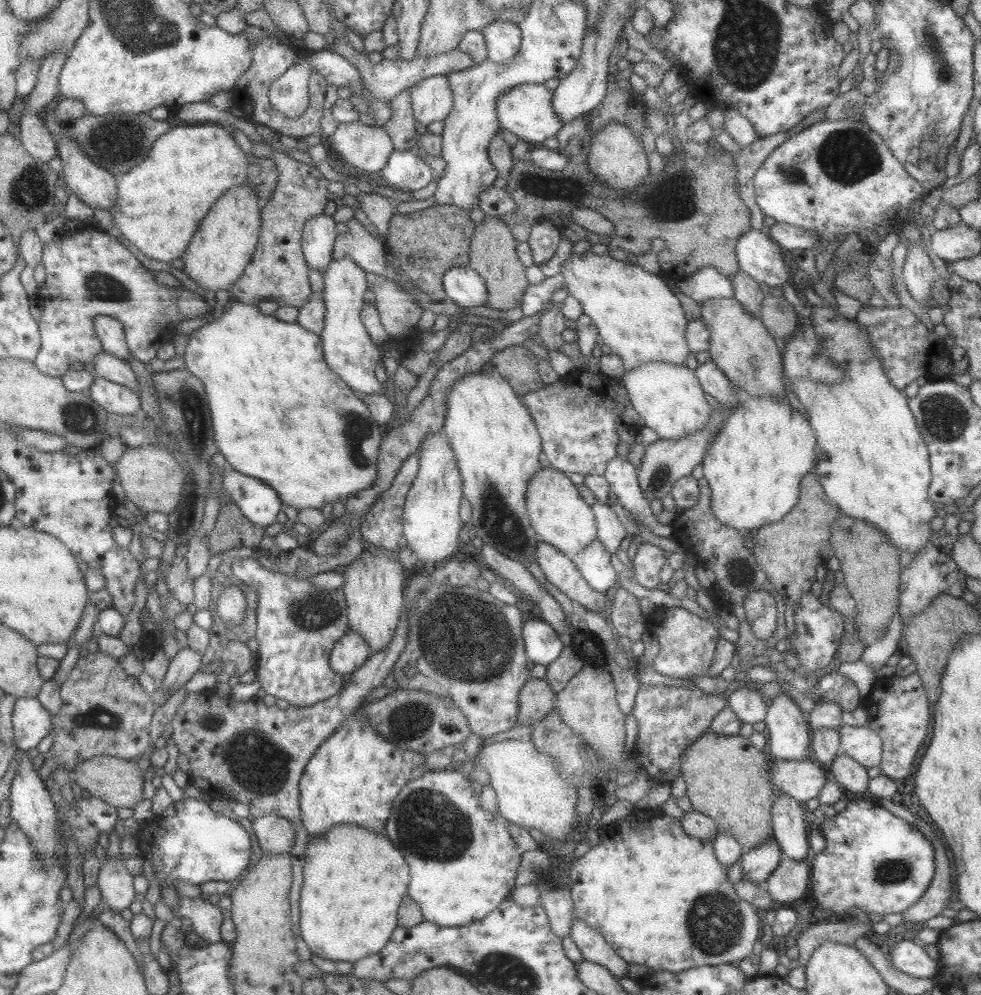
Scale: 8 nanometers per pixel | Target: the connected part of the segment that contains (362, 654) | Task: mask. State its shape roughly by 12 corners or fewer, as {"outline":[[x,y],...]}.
{"outline":[[349,630],[331,647],[333,672],[348,676],[370,654],[364,638]]}

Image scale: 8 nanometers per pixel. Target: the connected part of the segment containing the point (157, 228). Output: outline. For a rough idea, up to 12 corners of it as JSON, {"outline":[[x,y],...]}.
{"outline":[[221,124],[174,126],[116,178],[115,225],[180,258],[247,178]]}

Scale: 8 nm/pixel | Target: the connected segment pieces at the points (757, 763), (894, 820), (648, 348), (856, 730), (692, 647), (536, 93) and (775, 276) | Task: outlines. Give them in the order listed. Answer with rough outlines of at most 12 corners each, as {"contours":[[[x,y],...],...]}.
{"contours":[[[708,729],[681,753],[693,811],[742,854],[771,839],[777,792],[748,738]],[[864,797],[817,827],[809,878],[836,916],[900,913],[933,847]],[[587,251],[568,294],[625,372],[683,365],[688,321],[658,275]],[[868,726],[838,728],[839,752],[878,766],[882,740]],[[685,608],[647,618],[652,665],[672,679],[709,676],[720,637]],[[520,84],[499,93],[502,131],[542,143],[559,132],[552,91]],[[764,229],[735,245],[738,268],[755,282],[782,286],[786,254]]]}

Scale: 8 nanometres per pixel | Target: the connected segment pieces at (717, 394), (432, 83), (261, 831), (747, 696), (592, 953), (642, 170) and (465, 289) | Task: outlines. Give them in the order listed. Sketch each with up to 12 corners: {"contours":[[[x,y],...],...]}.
{"contours":[[[712,361],[698,364],[693,372],[702,392],[721,407],[737,409],[730,380]],[[445,75],[408,89],[414,121],[425,127],[452,109]],[[285,818],[251,820],[264,854],[287,854],[295,829]],[[748,684],[731,692],[726,705],[742,723],[766,717],[762,694]],[[572,918],[568,938],[583,959],[615,978],[627,962],[585,922]],[[619,123],[592,135],[586,163],[613,190],[648,175],[641,140]],[[469,266],[447,269],[446,298],[460,308],[486,306],[483,279]]]}

